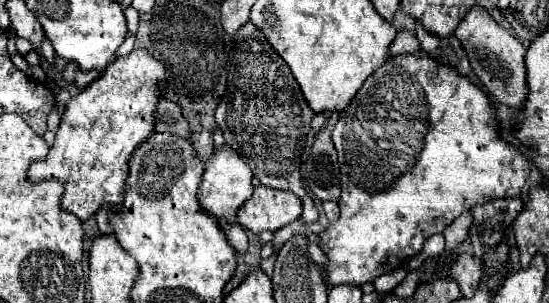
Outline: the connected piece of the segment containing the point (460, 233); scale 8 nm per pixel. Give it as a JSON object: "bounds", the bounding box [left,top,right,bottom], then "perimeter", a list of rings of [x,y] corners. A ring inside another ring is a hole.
{"bounds":[443,211,473,257],"perimeter":[[[465,211],[456,218],[446,229],[443,231],[445,239],[445,257],[451,253],[452,250],[459,247],[468,235],[468,229],[473,221],[471,214]]]}

